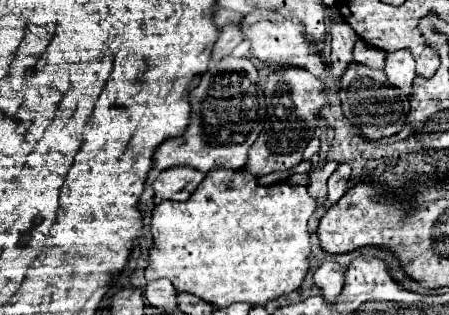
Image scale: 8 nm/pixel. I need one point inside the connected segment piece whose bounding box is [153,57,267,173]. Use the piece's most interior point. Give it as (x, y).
(229, 111)

